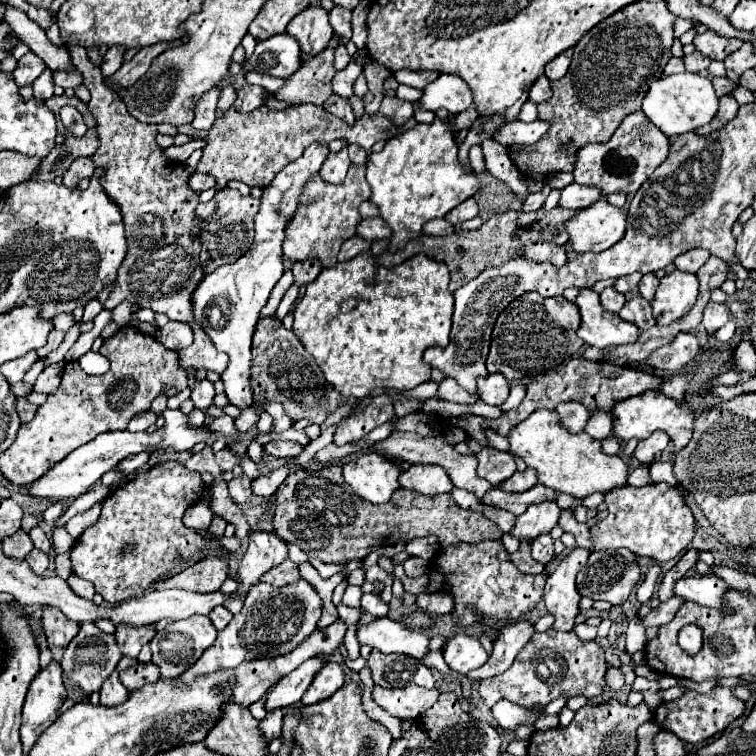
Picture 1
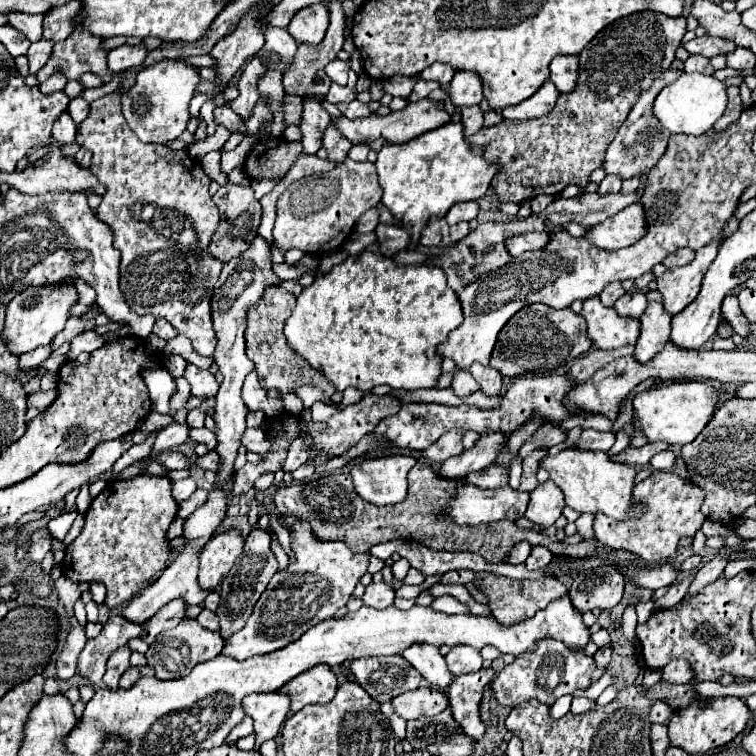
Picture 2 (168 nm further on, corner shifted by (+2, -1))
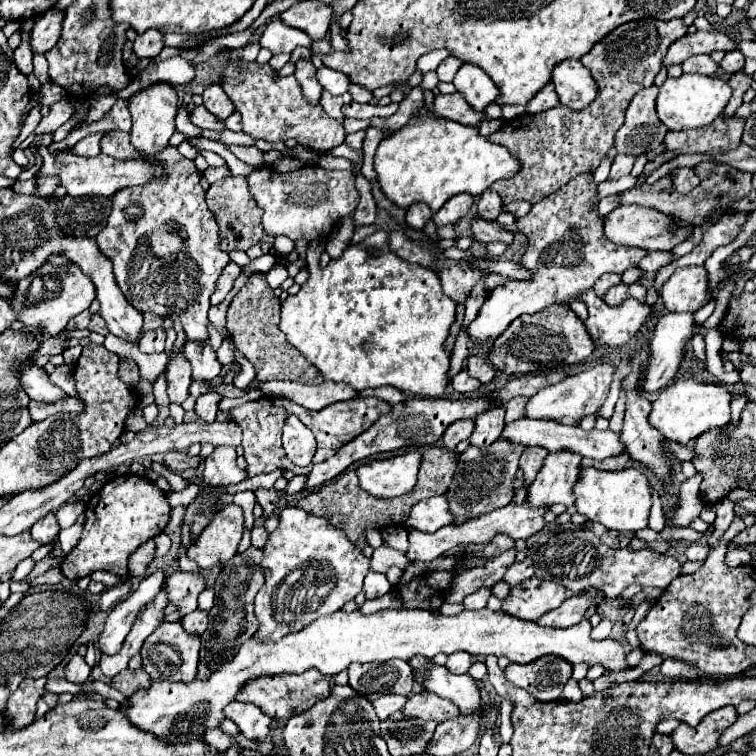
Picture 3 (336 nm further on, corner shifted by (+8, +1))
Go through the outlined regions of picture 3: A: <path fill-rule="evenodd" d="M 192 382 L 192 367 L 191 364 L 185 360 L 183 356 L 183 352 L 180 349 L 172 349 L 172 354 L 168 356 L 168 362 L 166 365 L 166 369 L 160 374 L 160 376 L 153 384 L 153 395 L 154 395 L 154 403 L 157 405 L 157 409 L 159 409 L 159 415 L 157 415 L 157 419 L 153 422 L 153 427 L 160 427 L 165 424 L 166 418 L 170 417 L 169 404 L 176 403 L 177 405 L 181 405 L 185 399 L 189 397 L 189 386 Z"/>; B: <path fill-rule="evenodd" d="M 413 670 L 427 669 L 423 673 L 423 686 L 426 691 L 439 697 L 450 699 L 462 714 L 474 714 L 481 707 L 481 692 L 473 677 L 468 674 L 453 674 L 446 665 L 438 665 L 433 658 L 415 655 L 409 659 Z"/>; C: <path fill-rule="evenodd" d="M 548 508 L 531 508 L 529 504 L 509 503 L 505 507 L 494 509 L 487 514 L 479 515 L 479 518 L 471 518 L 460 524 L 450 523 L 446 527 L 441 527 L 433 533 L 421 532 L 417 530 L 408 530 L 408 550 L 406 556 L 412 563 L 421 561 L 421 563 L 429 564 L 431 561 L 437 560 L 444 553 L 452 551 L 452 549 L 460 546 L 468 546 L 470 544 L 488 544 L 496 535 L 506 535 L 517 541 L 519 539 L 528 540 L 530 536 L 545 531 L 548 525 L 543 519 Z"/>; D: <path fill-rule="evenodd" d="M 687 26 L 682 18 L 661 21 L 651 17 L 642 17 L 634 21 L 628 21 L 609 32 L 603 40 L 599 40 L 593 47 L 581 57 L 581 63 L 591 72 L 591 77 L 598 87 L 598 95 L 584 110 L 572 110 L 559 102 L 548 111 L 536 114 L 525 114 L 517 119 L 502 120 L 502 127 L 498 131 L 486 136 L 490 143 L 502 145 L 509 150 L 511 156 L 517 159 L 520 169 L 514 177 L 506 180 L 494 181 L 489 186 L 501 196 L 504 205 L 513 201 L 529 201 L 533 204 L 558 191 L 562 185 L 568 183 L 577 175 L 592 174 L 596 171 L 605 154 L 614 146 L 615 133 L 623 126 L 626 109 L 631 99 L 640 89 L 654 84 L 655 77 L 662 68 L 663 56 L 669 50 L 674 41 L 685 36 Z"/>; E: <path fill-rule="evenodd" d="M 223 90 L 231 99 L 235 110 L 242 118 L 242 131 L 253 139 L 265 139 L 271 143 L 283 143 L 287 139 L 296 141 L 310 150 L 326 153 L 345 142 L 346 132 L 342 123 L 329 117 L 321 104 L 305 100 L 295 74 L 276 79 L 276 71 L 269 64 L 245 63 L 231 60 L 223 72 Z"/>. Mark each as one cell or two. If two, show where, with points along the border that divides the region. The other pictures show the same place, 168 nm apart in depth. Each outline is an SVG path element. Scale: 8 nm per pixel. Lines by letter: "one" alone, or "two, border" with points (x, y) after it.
A: two, border (166, 369), (166, 394), (171, 402)
B: one
C: one
D: one
E: one

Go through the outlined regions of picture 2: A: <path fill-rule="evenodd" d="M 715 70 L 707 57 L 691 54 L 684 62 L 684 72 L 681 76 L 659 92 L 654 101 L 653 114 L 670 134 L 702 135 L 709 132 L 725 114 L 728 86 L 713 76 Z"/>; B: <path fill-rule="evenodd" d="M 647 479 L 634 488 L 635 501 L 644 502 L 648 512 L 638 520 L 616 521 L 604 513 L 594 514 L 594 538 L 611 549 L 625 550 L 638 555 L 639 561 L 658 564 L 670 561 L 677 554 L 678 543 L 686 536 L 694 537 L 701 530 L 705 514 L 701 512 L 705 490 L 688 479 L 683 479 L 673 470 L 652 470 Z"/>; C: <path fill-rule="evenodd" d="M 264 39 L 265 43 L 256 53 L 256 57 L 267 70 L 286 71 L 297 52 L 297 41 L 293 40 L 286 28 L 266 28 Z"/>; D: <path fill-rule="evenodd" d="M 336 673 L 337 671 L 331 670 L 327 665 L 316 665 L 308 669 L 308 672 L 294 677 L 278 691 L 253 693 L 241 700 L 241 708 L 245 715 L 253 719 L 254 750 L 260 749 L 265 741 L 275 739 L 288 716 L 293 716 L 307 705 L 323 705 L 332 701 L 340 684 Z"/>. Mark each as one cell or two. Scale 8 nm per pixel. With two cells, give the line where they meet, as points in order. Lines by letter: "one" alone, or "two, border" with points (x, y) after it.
A: two, border (684, 72), (697, 71), (712, 75)
B: one
C: one
D: two, border (277, 691), (284, 693), (289, 698), (288, 715)

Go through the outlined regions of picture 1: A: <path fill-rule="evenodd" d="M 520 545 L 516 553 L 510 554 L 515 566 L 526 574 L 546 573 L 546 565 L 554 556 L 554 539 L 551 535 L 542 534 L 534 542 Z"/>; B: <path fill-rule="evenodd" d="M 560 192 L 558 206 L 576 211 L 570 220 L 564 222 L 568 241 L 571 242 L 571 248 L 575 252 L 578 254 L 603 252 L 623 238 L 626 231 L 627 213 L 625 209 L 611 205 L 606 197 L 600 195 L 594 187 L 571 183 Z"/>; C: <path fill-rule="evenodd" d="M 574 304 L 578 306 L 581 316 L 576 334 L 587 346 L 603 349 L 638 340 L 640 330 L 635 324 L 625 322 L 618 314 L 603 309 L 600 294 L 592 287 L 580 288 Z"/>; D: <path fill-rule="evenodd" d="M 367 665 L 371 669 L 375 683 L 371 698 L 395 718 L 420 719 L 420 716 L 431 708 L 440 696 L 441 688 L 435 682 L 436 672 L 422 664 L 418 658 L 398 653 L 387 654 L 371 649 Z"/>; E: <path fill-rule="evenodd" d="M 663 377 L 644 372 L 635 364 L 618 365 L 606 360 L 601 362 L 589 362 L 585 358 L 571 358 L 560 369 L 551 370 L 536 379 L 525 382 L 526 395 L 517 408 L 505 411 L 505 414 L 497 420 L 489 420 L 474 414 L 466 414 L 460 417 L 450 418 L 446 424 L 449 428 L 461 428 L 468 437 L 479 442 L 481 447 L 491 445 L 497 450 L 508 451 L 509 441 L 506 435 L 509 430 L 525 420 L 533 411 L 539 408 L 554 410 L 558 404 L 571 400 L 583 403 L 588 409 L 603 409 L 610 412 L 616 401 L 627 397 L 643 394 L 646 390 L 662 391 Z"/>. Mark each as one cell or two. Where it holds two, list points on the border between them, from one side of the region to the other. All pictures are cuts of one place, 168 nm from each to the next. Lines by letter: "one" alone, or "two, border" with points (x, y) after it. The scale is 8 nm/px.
A: two, border (532, 543), (531, 556), (545, 565)
B: two, border (603, 198), (597, 199), (576, 211)
C: one
D: two, border (375, 685), (402, 687), (404, 685), (416, 684), (426, 688), (436, 686)
E: two, border (505, 436), (488, 426), (483, 431), (488, 444)

